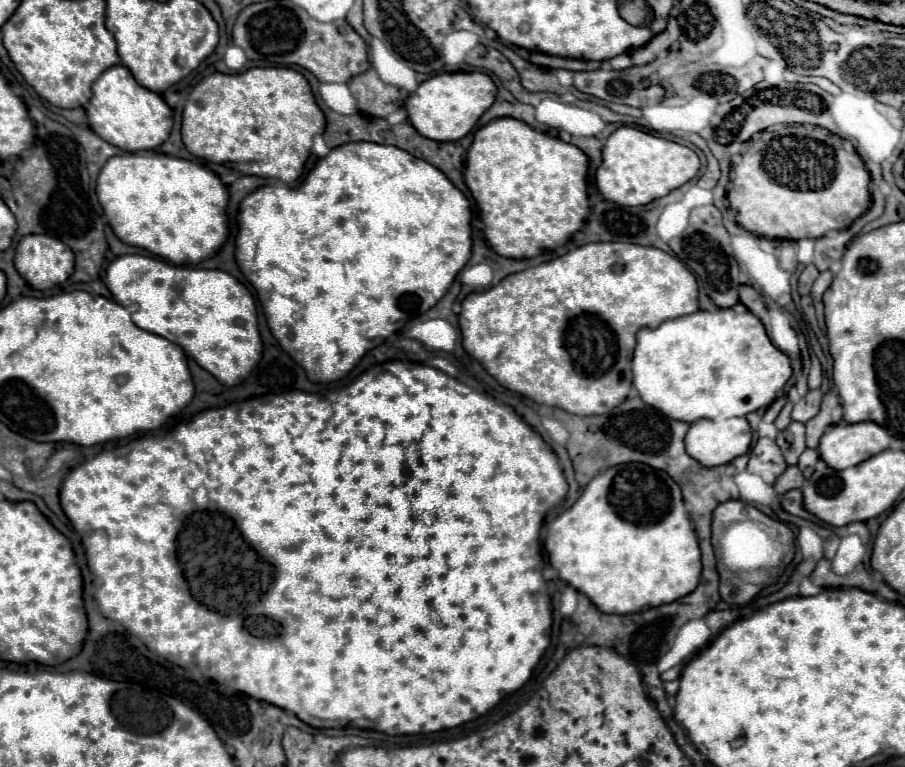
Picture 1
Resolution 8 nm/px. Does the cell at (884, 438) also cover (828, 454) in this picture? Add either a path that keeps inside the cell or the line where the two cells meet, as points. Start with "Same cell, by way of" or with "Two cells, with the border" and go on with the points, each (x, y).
Same cell, by way of (871, 429), (833, 456)

